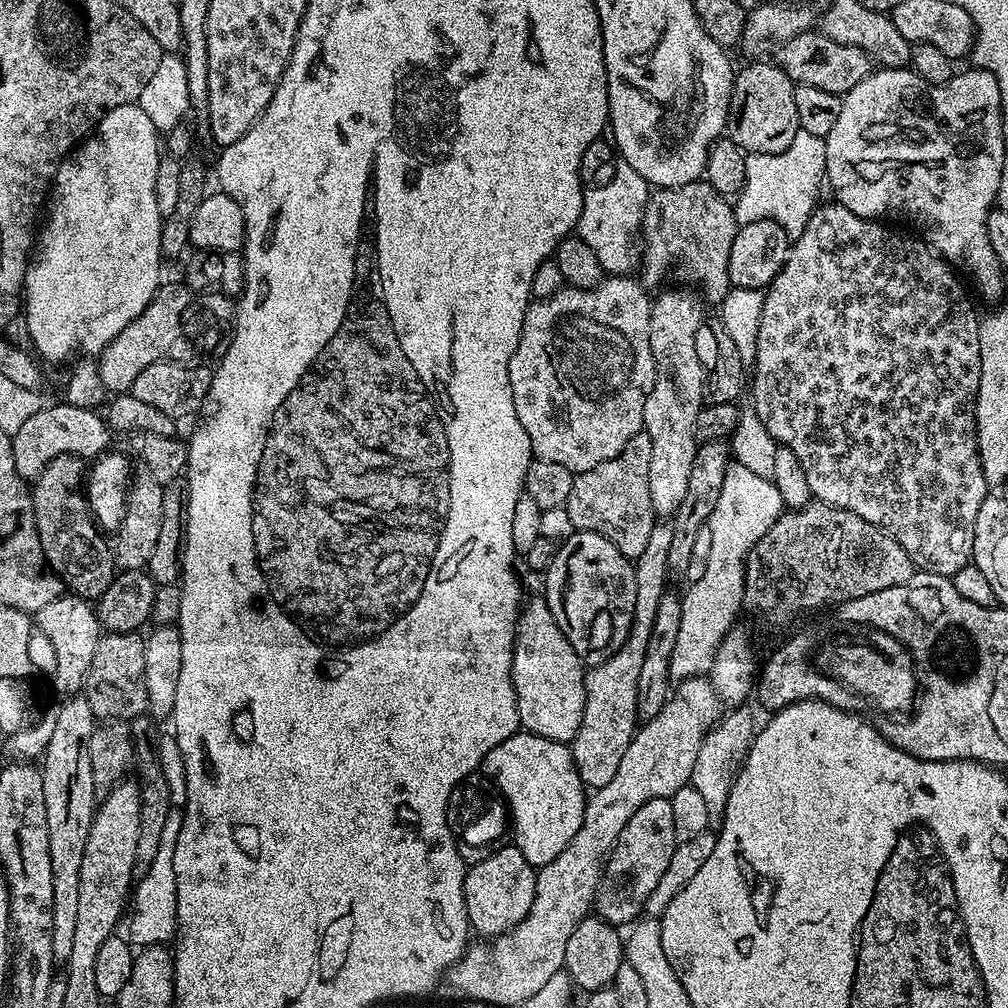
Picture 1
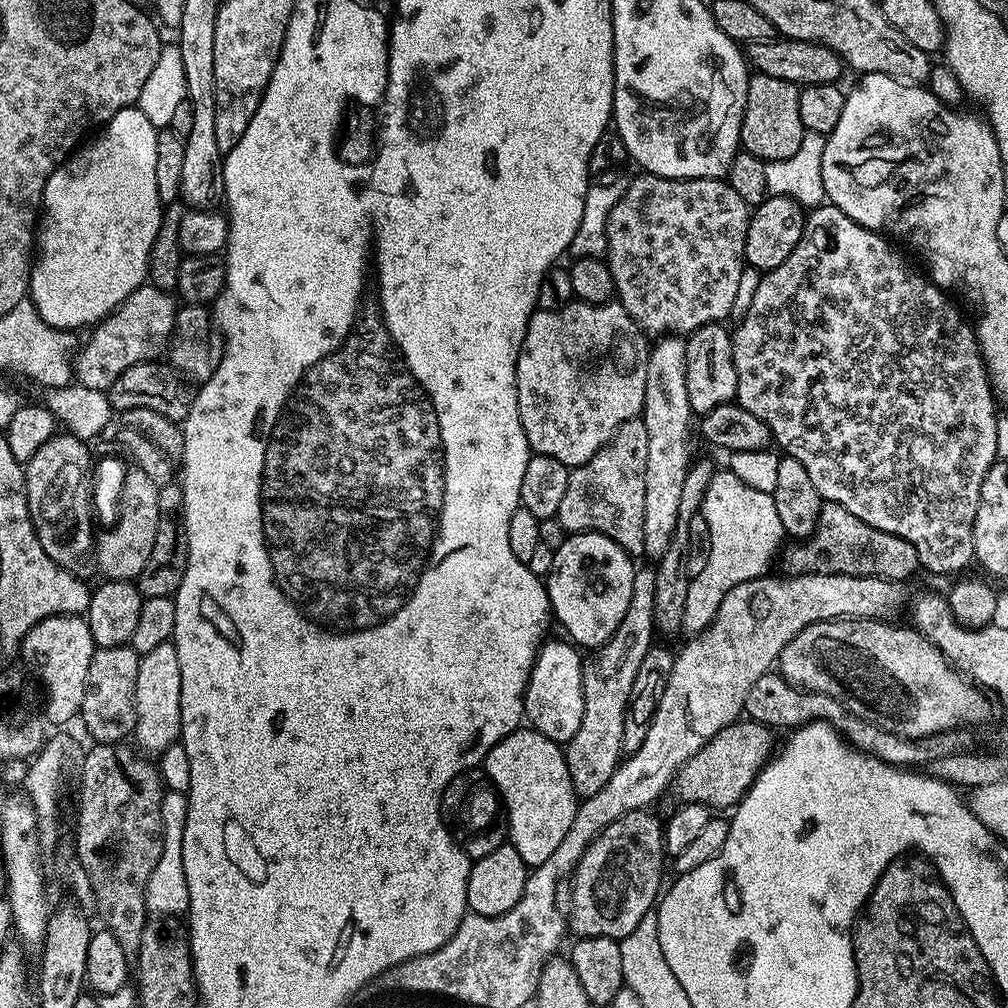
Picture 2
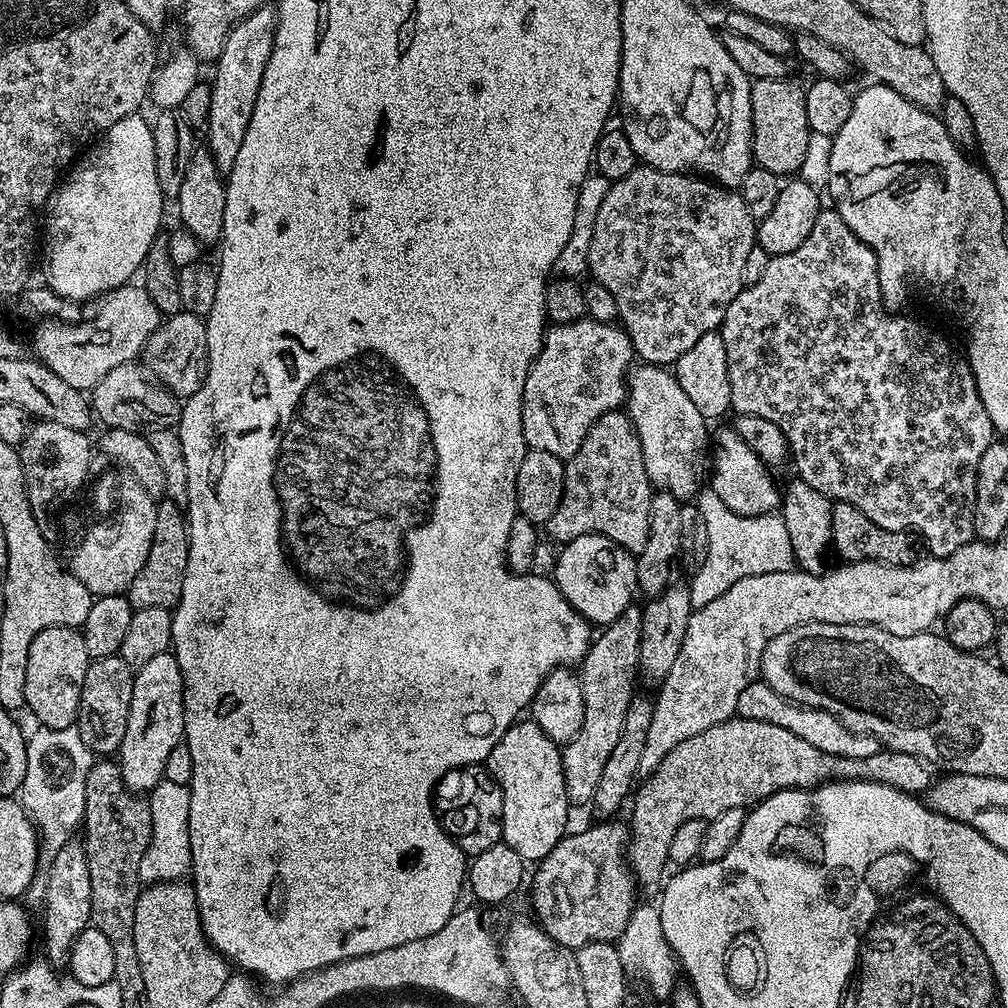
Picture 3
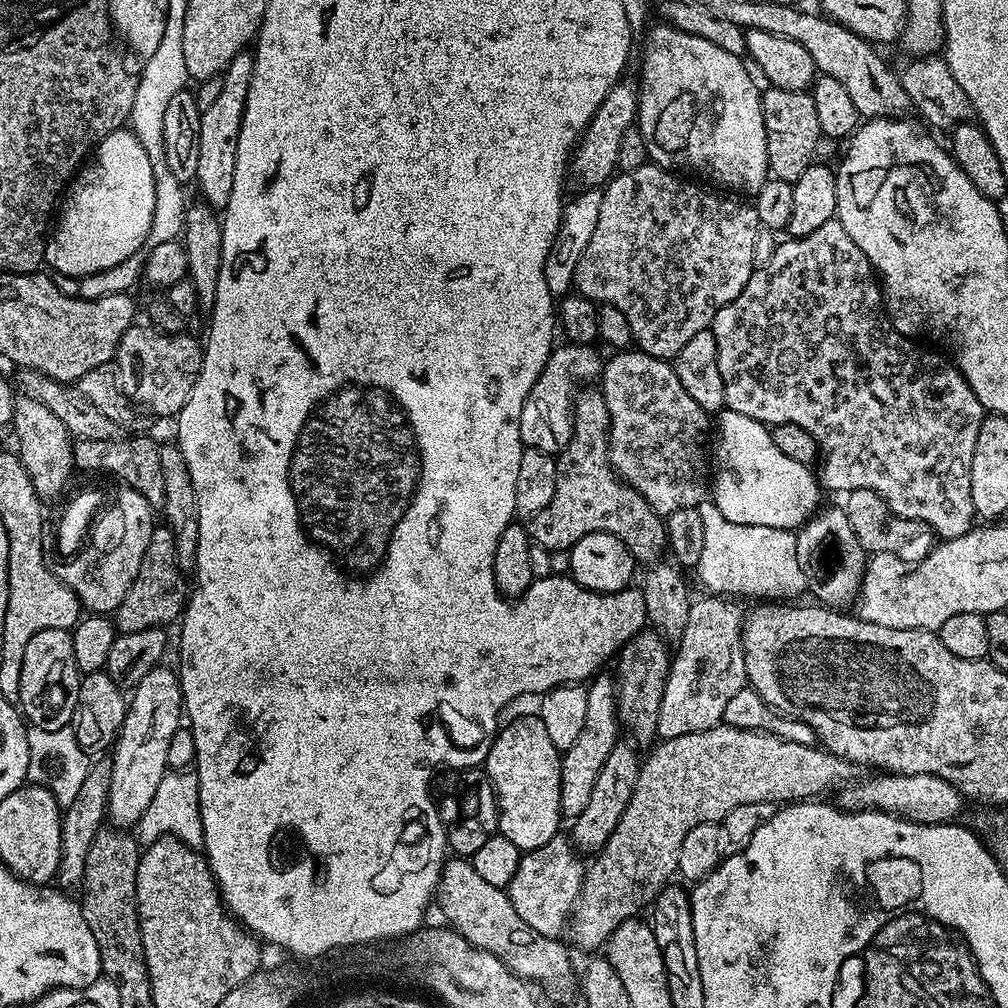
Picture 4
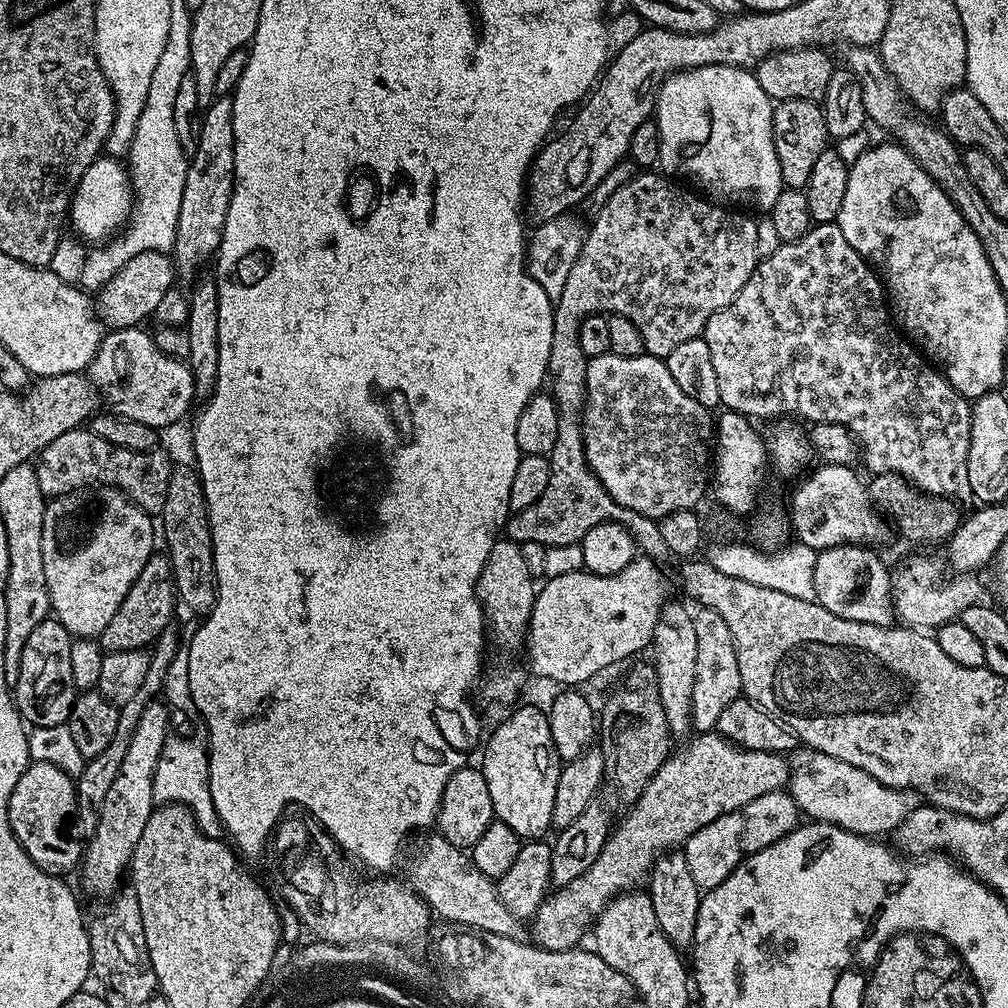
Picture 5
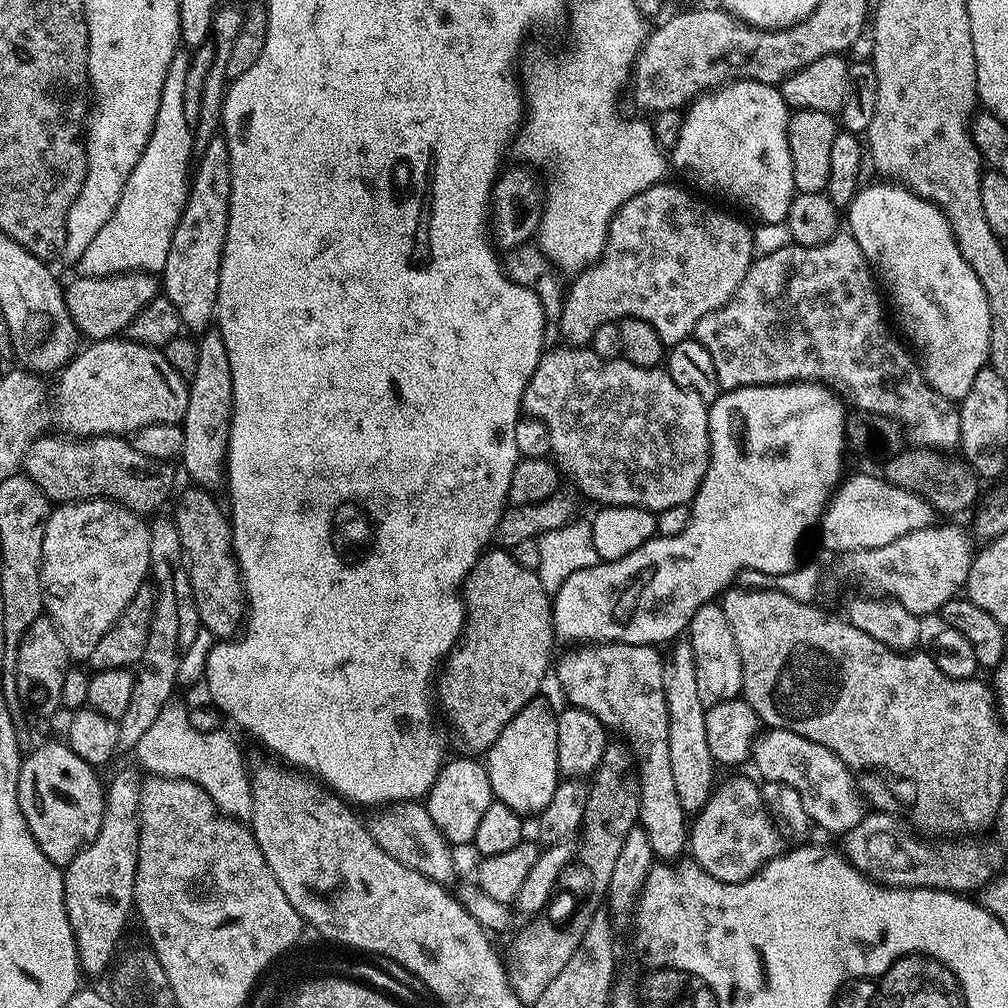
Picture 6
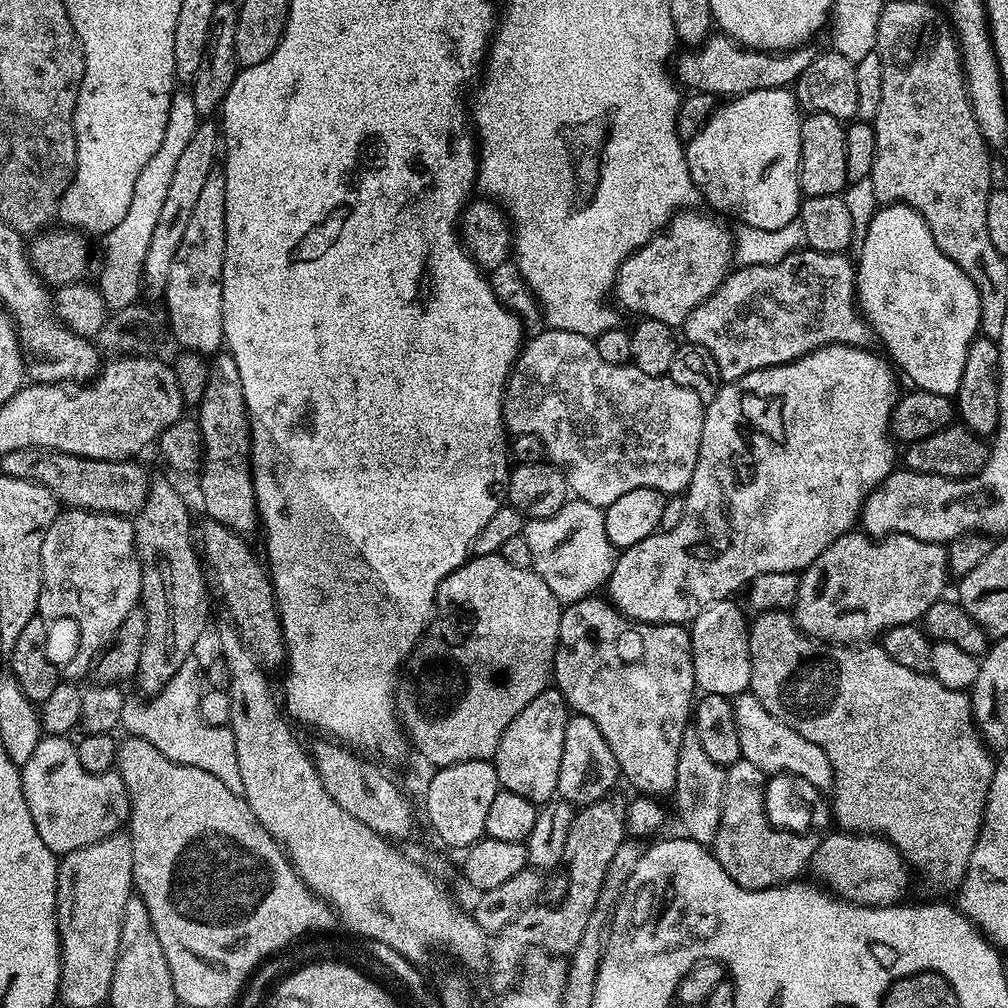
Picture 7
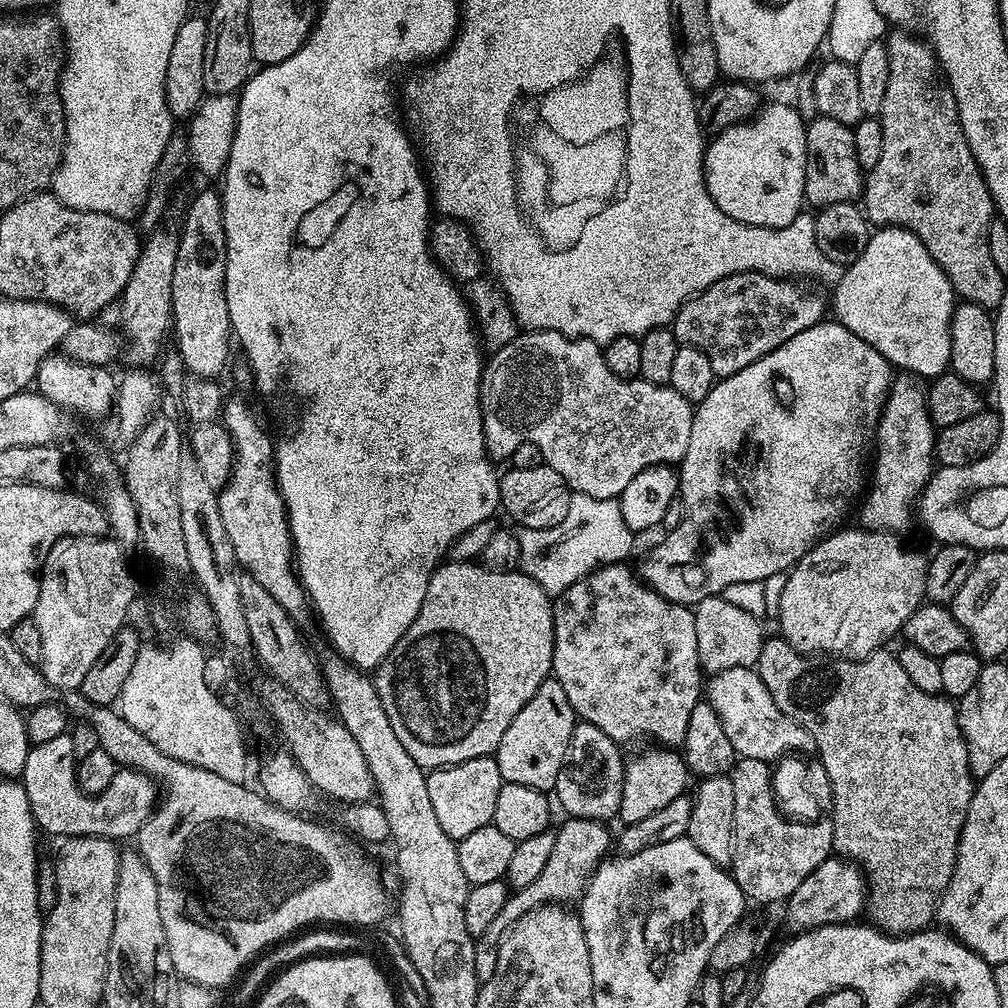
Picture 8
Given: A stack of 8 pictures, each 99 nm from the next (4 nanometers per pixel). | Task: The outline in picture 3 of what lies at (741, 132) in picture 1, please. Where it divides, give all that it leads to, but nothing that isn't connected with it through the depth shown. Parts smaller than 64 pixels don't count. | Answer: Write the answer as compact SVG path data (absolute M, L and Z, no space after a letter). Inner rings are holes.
M762 78L752 81L752 159L759 167L772 171L779 178L799 173L806 162L806 150L810 146L813 130L806 122L804 90L805 85L795 84L792 78Z

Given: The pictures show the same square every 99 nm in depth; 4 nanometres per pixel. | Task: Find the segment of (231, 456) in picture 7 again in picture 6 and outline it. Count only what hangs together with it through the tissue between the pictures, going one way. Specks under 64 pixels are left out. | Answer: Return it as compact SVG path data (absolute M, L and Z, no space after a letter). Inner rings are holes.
M209 326L199 333L198 367L187 381L188 401L182 421L184 441L179 463L184 463L193 485L216 490L226 480L228 459L228 427L232 417L232 395L234 380L230 378L230 354L226 354L226 342L222 342L219 327Z

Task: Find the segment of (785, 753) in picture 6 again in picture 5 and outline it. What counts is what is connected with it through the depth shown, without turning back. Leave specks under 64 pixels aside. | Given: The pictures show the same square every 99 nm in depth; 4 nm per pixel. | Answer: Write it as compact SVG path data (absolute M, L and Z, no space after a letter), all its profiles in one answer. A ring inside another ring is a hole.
M801 746L791 753L787 791L809 821L822 824L837 824L842 830L856 836L879 837L879 832L893 833L895 828L917 807L915 791L903 788L888 788L878 778L870 778L866 770L850 766L830 754L814 752Z

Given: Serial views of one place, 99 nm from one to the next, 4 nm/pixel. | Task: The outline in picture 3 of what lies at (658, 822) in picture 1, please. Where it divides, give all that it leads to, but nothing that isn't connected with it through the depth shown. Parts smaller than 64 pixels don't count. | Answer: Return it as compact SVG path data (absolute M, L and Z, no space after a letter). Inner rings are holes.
M608 818L603 822L596 822L593 828L588 828L585 832L575 832L575 830L569 831L558 842L558 846L554 846L554 850L550 850L550 854L546 854L546 858L542 858L535 865L536 873L531 873L530 884L532 880L532 908L536 911L539 927L543 928L545 934L550 938L554 938L554 942L558 942L562 946L571 948L573 950L586 946L590 942L602 942L607 940L609 942L615 942L620 939L622 930L626 930L626 922L630 922L630 914L635 910L638 897L636 897L636 891L638 891L638 885L632 875L632 870L628 866L626 859L626 849L630 843L630 828L627 823L619 824L619 819Z

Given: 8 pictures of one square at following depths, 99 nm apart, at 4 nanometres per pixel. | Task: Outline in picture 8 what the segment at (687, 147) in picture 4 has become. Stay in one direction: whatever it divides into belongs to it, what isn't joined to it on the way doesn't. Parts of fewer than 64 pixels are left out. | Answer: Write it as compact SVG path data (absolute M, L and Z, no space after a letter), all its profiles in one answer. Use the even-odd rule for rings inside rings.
M765 103L753 119L730 126L730 130L717 132L711 137L704 150L704 181L710 198L722 210L743 224L762 226L763 228L785 228L798 218L805 207L804 187L806 186L806 150L805 117L800 115L799 107L788 104Z

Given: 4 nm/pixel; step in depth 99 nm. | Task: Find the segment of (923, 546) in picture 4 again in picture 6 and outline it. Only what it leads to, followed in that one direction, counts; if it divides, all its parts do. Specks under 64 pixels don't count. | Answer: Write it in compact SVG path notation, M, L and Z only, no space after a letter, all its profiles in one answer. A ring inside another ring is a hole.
M905 447L895 452L893 456L883 461L883 479L889 480L894 486L910 490L918 494L923 500L928 501L941 517L956 518L959 512L964 512L973 507L982 495L982 481L979 476L963 459L955 455L945 454L934 448Z

